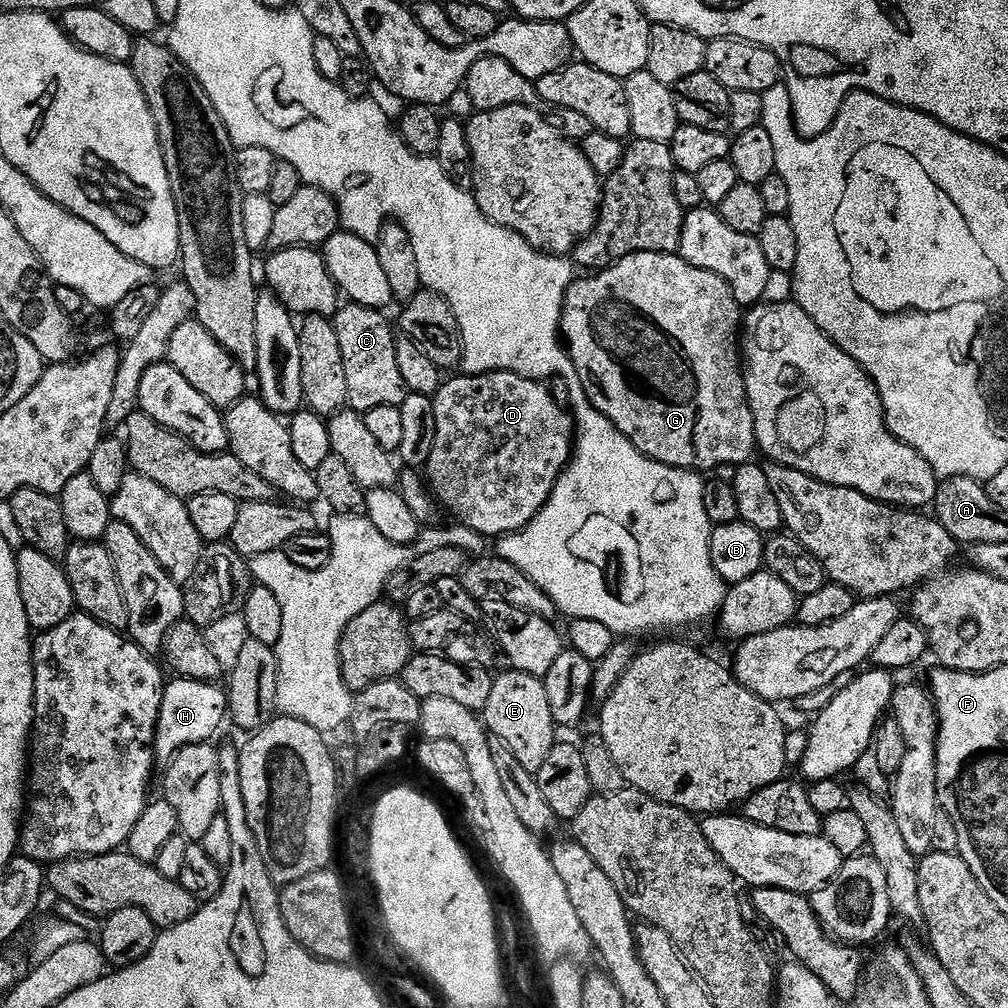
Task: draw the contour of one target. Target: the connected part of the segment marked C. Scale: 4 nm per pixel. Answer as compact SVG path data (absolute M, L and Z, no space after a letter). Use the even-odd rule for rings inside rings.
M348 302L334 317L338 347L342 349L342 366L346 366L348 408L353 412L363 414L377 406L399 408L400 403L410 395L406 382L402 382L402 373L398 370L398 336L393 321L391 324L384 315L381 309Z

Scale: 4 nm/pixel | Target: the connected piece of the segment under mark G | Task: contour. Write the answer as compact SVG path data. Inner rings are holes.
M635 252L626 258L617 260L608 267L599 269L595 274L573 280L564 299L564 309L560 315L560 335L566 345L568 356L574 362L576 376L586 390L588 400L643 456L662 462L666 466L686 468L689 472L708 474L711 468L728 468L749 463L752 452L757 451L754 418L744 385L742 367L742 306L734 298L730 286L718 274L690 266L679 254L670 252Z

